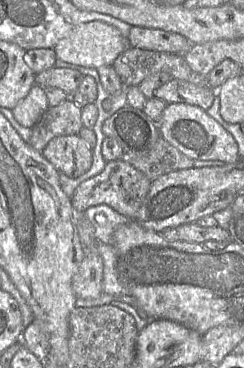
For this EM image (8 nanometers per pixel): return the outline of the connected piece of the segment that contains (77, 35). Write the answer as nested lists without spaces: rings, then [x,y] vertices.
[[[91,21],[75,27],[61,39],[54,51],[57,60],[86,68],[112,66],[114,60],[128,46],[120,31],[102,21]]]

